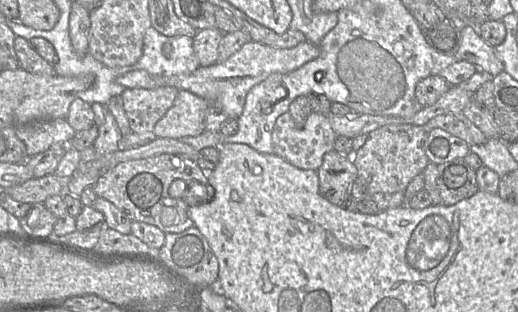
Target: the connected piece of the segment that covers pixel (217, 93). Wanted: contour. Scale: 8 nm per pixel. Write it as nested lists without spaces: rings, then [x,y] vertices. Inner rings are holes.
[[[249,41],[224,62],[211,66],[199,67],[190,74],[153,75],[146,70],[132,70],[119,75],[116,82],[125,88],[155,89],[163,86],[187,90],[205,99],[211,106],[219,107],[228,118],[238,119],[244,108],[249,91],[274,73],[290,73],[309,61],[318,58],[320,49],[309,41],[302,42],[293,48],[279,49]]]

